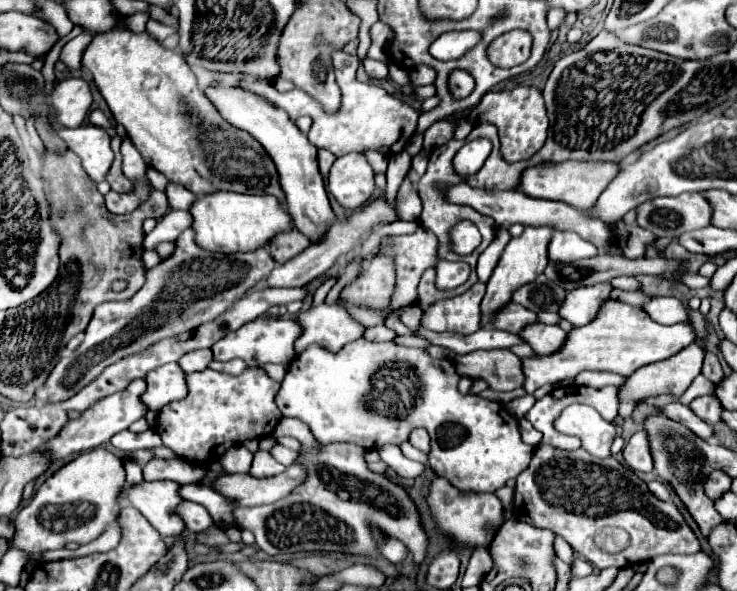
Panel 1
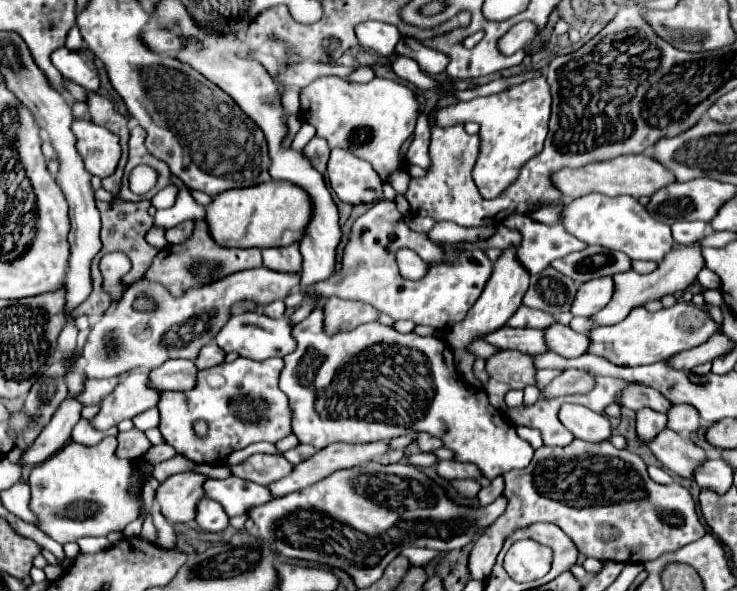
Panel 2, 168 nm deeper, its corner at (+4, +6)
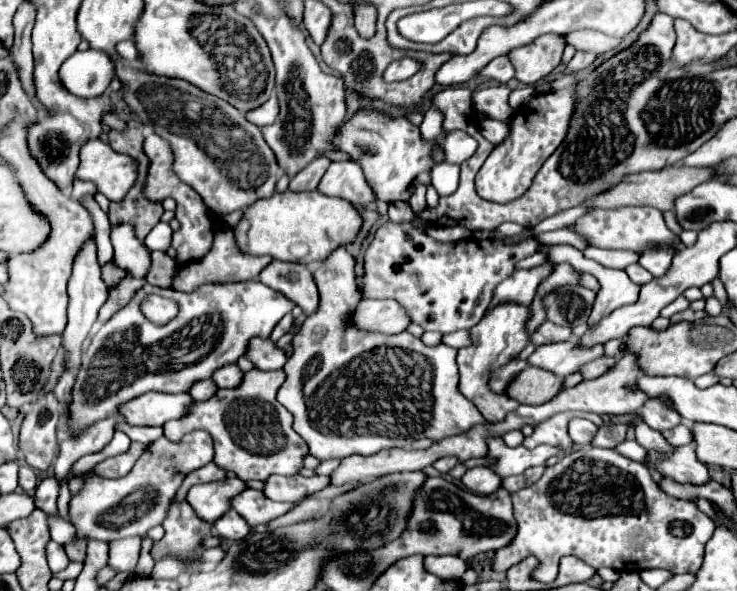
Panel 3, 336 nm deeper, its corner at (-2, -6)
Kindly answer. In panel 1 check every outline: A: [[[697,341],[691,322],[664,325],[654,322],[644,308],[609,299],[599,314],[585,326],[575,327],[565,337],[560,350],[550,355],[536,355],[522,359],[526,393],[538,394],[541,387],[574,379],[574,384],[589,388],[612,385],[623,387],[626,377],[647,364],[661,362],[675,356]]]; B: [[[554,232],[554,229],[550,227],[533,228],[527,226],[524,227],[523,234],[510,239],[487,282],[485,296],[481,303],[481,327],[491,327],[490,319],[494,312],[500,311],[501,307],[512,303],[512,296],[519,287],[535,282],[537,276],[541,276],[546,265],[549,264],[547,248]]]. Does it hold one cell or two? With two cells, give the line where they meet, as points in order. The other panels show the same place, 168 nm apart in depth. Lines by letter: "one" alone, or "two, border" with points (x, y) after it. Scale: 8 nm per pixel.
A: two, border (625, 377), (620, 373), (607, 370), (584, 369), (574, 379)
B: one

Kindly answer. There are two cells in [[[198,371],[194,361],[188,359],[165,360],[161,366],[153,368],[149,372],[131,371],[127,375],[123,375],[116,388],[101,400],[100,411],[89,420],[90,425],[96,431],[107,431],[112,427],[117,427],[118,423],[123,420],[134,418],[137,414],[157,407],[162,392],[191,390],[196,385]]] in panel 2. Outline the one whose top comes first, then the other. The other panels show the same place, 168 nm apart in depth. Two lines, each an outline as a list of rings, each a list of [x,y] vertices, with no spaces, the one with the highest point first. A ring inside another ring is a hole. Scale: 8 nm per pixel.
[[[169,359],[149,371],[147,386],[153,391],[187,391],[196,385],[198,368],[193,360]]]
[[[135,370],[123,375],[116,388],[100,402],[100,411],[89,420],[96,431],[107,431],[118,423],[157,407],[161,393],[147,386],[149,373]]]

